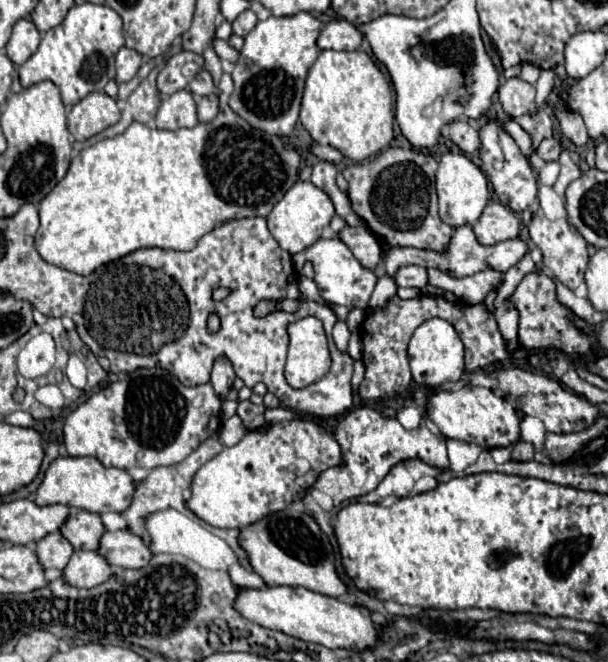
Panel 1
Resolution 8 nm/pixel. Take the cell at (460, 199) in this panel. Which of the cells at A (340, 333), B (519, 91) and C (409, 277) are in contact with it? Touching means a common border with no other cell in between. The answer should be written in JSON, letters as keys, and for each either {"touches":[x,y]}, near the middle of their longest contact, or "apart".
{"A":"apart","B":"apart","C":"apart"}

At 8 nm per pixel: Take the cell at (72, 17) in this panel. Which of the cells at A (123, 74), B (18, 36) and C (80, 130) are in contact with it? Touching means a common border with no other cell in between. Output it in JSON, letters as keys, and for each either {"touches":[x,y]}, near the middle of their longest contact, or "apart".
{"A":{"touches":[114,61]},"B":{"touches":[33,53]},"C":{"touches":[84,97]}}

